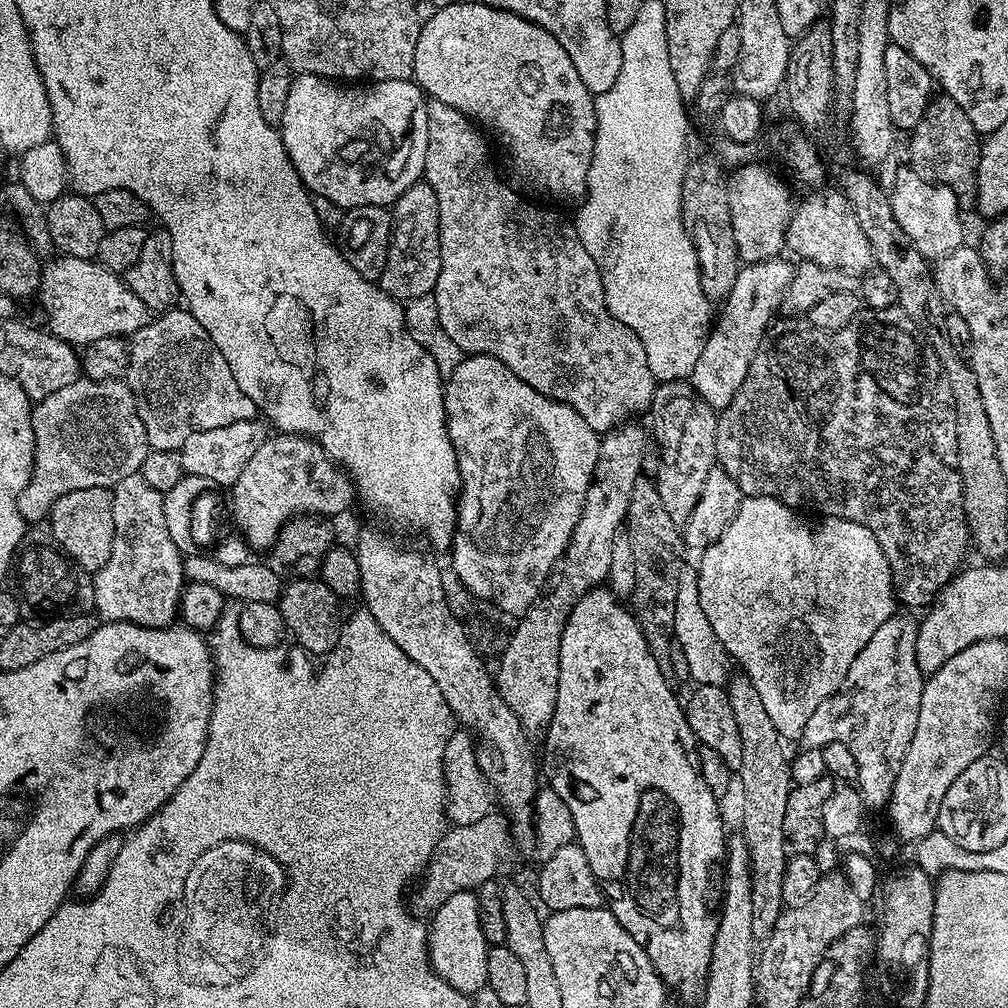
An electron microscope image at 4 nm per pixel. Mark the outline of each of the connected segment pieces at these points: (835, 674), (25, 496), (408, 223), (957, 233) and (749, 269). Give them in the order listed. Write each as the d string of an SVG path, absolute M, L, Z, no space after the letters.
M744 496L738 506L738 514L730 526L726 526L726 534L718 538L708 548L699 553L700 572L695 573L700 594L700 605L706 610L706 618L710 618L710 626L714 626L714 634L718 634L718 642L727 650L729 657L741 664L743 675L749 676L754 682L754 688L758 694L762 694L762 702L766 705L766 714L770 714L770 720L780 731L781 737L799 737L800 731L806 726L810 714L818 710L818 706L826 698L840 691L846 674L858 658L862 646L874 638L874 630L882 626L897 611L894 595L894 573L891 566L886 562L882 546L866 530L866 526L858 526L858 522L843 520L837 516L826 516L823 518L812 518L807 520L807 515L801 514L797 509L787 508L782 502L778 502L769 496Z
M81 378L62 386L62 390L54 390L33 407L36 459L32 461L32 476L18 498L25 525L32 526L43 516L45 519L54 502L70 490L113 489L122 478L139 473L150 450L148 435L140 421L137 393L122 380Z
M427 182L411 184L397 198L391 214L392 233L386 266L378 277L380 288L401 302L435 293L440 273L440 215L434 190Z
M905 166L890 187L890 199L894 218L916 246L927 258L948 256L965 243L964 224L960 221L962 201L953 188L935 184L922 178L915 168Z
M784 258L747 264L741 267L730 294L723 301L722 307L724 309L721 312L719 309L708 337L704 340L702 354L698 354L698 362L694 362L694 370L690 377L690 383L696 395L705 400L713 410L723 410L726 406L730 406L734 394L738 394L738 386L742 386L742 382L748 377L750 362L754 362L754 354L760 349L764 334L777 315L777 313L775 314L776 308L778 312L778 309L783 305L784 292L790 286L793 271L793 265L791 263L788 265Z

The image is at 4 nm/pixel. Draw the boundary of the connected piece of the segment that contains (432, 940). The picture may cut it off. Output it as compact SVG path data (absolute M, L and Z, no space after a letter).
M475 891L459 892L446 902L431 917L428 930L428 960L432 970L437 972L454 990L475 994L488 983L486 962L489 950L480 921L480 897Z

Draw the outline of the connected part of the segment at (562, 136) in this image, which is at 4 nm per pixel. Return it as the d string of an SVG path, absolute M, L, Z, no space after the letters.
M453 2L445 8L436 8L433 13L429 20L427 17L423 21L418 34L418 46L414 48L412 76L415 83L419 84L431 99L442 102L451 108L457 108L465 116L475 118L485 129L493 128L500 135L500 140L504 143L505 150L508 151L508 160L512 163L517 178L530 191L541 192L544 196L561 196L564 200L579 201L588 190L588 171L596 141L596 102L594 93L582 82L582 78L578 78L578 70L574 70L574 62L570 62L570 54L566 54L560 37L550 34L542 26L538 26L526 18L515 16L512 12L503 12L501 8L491 8L486 2L480 2L480 4Z

